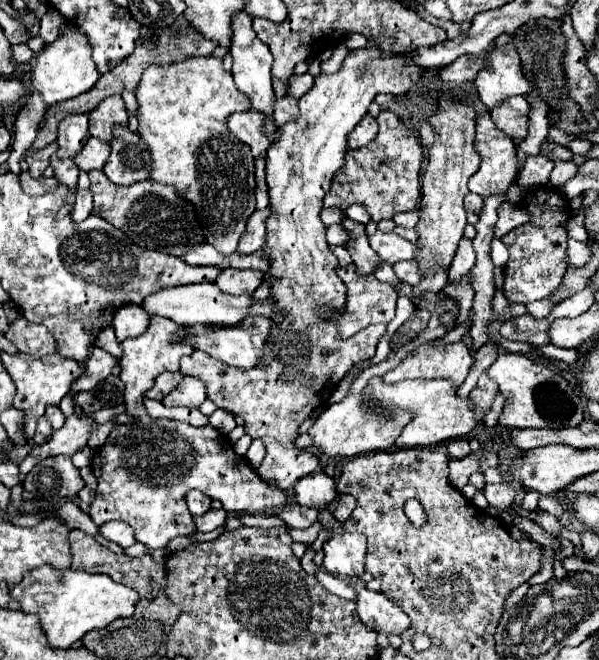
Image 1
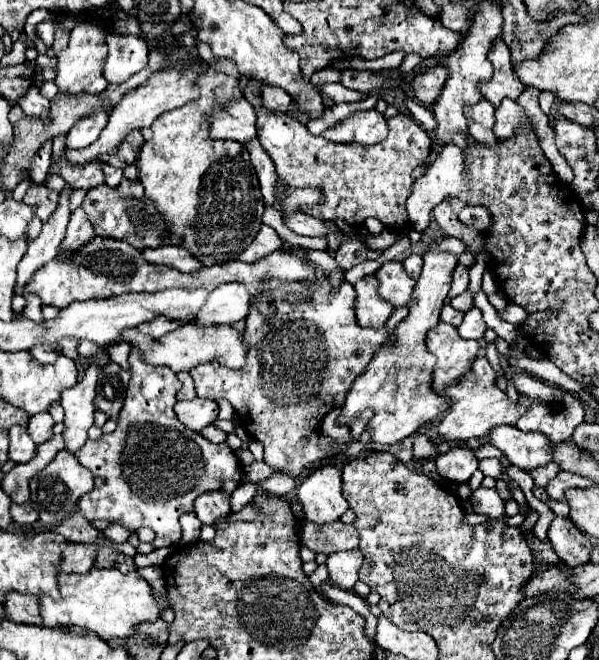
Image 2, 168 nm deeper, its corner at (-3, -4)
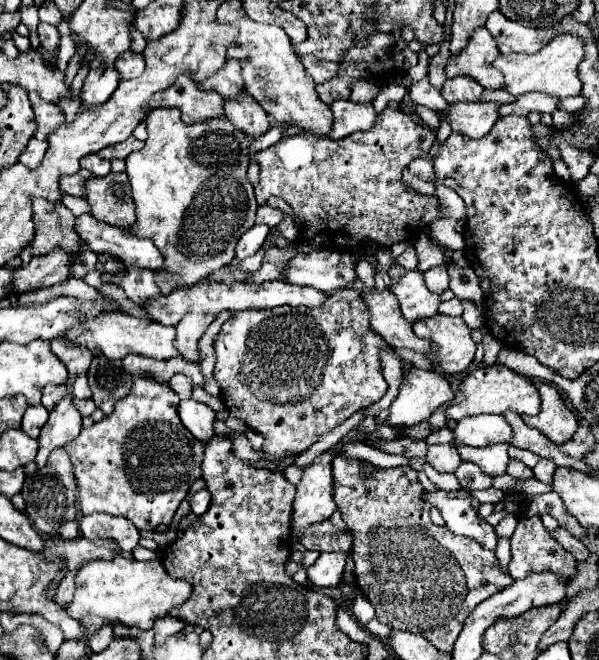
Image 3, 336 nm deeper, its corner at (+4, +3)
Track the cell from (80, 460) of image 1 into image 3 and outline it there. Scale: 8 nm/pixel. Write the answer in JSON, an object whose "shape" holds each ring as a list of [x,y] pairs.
{"shape":[[[67,394],[65,398],[61,398],[55,408],[49,414],[47,424],[43,426],[43,432],[39,436],[39,452],[37,452],[37,466],[43,468],[43,464],[47,464],[47,456],[51,454],[51,450],[65,446],[67,442],[75,440],[81,432],[81,412],[77,410],[73,396]]]}

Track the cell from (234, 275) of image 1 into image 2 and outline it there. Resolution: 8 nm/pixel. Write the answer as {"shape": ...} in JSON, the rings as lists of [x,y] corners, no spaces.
{"shape":[[[242,283],[220,285],[208,295],[208,299],[202,305],[202,311],[198,313],[198,319],[194,323],[198,327],[232,325],[240,319],[246,319],[248,301],[250,301],[250,295]]]}

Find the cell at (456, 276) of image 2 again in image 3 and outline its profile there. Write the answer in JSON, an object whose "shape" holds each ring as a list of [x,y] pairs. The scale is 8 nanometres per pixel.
{"shape":[[[447,264],[437,266],[437,268],[431,268],[431,270],[427,270],[423,276],[425,276],[427,288],[429,288],[431,292],[435,292],[435,294],[441,294],[443,290],[449,288],[449,272],[447,272]]]}

